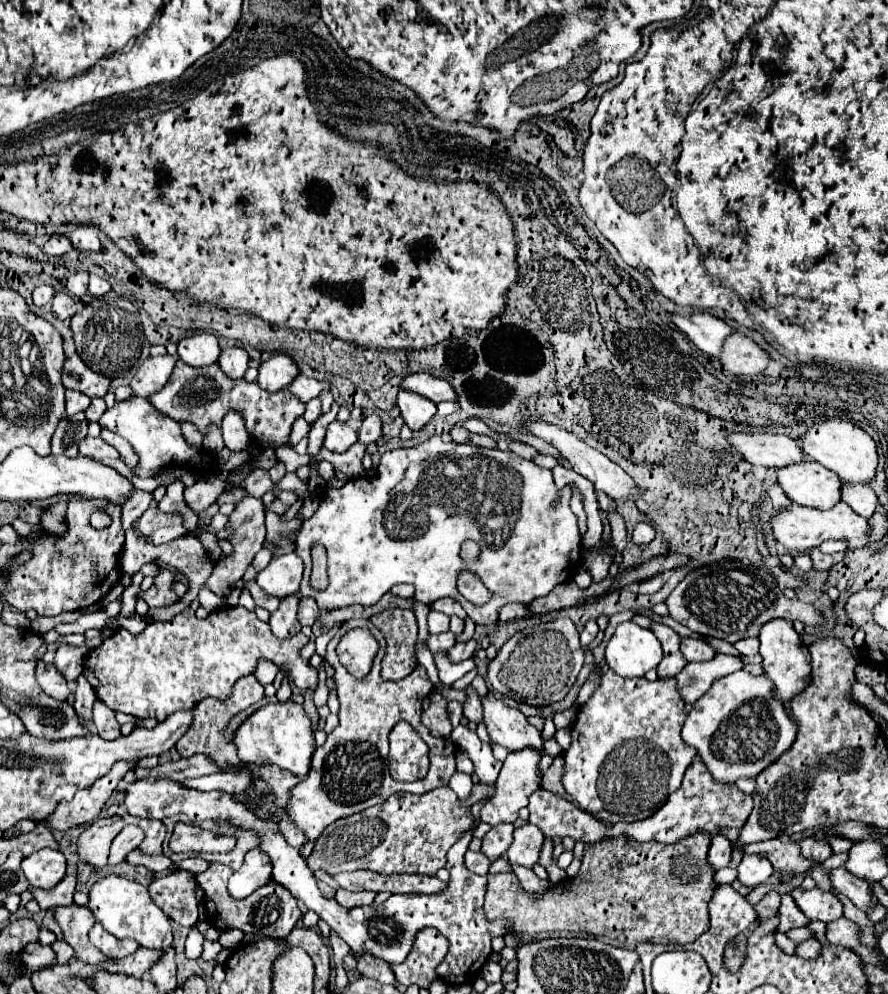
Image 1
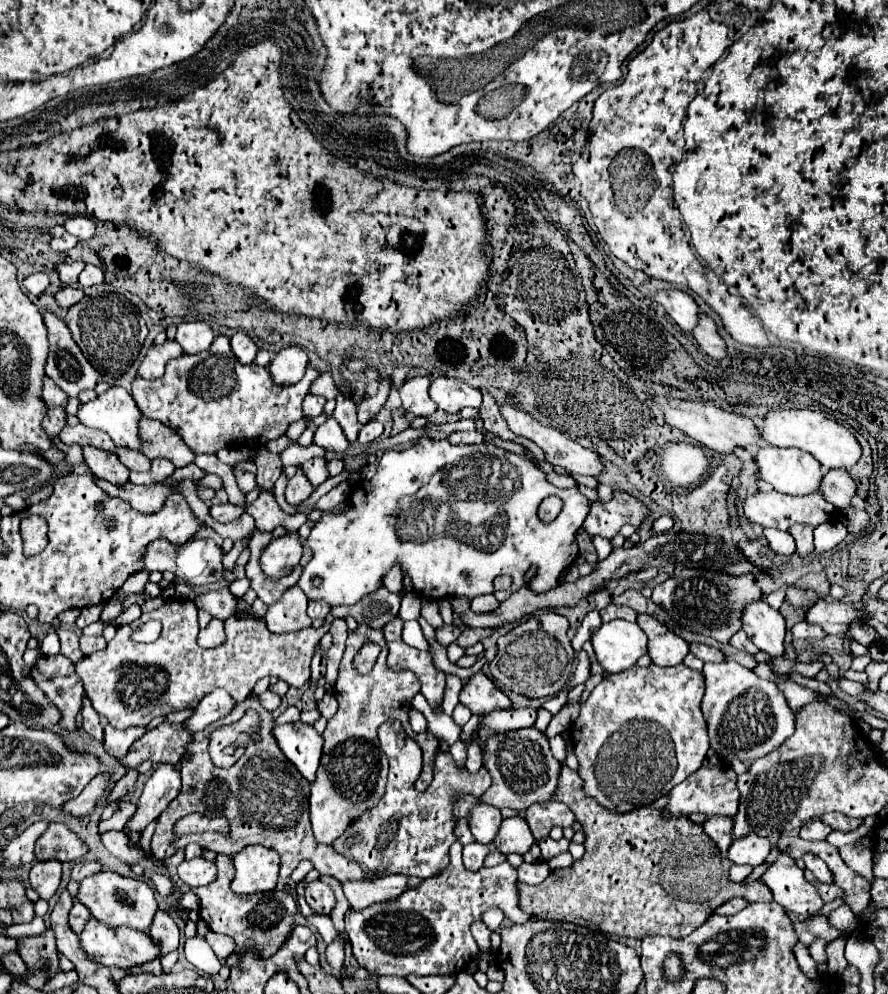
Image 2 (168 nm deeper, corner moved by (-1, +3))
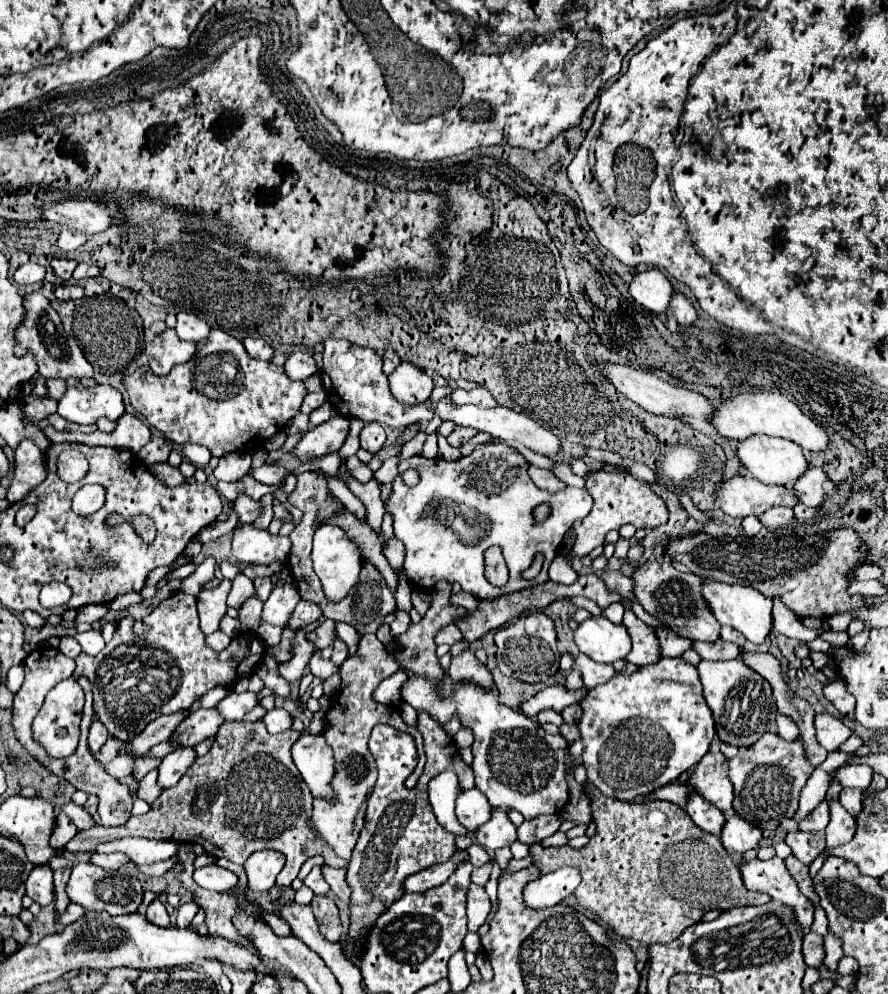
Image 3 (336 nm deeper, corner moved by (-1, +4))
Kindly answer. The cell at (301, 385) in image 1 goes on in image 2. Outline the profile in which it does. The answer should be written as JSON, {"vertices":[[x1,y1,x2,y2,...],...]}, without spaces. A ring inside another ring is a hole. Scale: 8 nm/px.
{"vertices":[[323,374,323,376,319,376,319,378,311,384,309,392,313,392,313,394,321,394,321,396,325,396,327,400,335,400,337,394,339,394,339,388,335,386,331,374]]}

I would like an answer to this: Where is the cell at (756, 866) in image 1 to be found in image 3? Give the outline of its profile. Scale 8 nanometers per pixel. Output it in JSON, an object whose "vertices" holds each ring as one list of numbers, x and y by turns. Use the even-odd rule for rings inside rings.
{"vertices":[[733,815,733,817,729,817,725,821,719,837,723,841,723,847,731,855,743,855,749,849,757,849,763,835,761,835,761,831,757,827,747,823,743,817]]}

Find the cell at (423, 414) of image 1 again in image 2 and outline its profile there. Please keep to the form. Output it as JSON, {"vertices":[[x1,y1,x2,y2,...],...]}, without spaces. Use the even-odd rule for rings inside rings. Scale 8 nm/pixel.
{"vertices":[[417,376,411,380,405,380,405,384,399,388,401,402,407,414,411,416,431,416,437,410,437,404,429,398,429,384,431,380,427,376]]}

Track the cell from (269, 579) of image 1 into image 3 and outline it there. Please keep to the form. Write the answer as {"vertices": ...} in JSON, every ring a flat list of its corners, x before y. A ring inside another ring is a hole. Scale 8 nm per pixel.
{"vertices":[[239,525,233,531,233,555,247,565,267,565,273,561,285,563,289,547,289,537,271,535,267,529,257,529,255,525]]}

